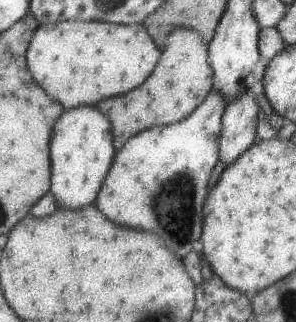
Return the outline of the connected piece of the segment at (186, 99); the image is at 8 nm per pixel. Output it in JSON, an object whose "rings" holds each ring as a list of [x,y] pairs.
{"rings":[[[173,27],[166,36],[166,44],[161,50],[154,71],[124,95],[102,99],[96,107],[106,113],[110,122],[113,148],[124,145],[128,137],[146,127],[166,126],[183,120],[196,109],[213,87],[212,70],[207,62],[207,44],[193,29]]]}

